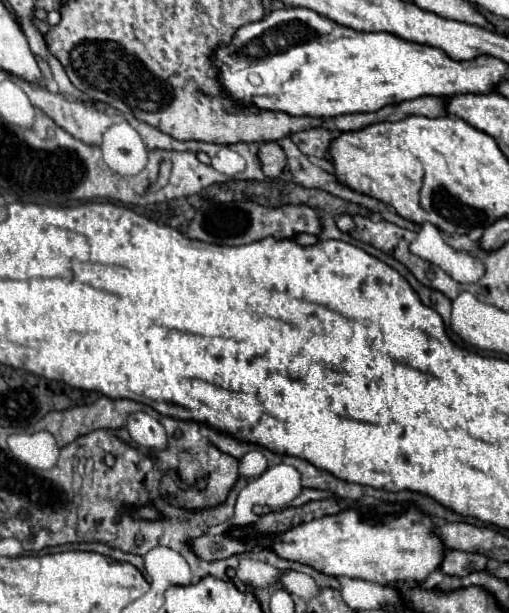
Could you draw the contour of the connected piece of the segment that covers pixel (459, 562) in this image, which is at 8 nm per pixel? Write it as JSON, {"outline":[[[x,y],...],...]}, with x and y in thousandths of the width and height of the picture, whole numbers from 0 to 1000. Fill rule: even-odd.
{"outline":[[[878,897],[862,930],[882,940],[914,940],[929,930],[949,930],[953,920],[957,920],[957,910],[949,904],[929,904],[929,900],[910,900],[910,897]]]}

